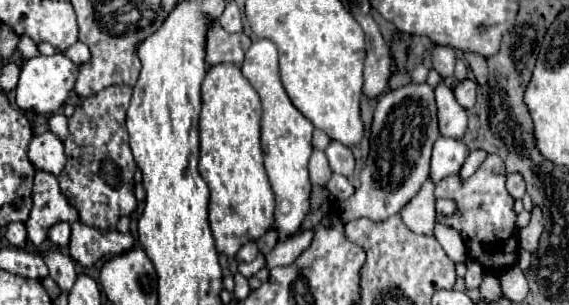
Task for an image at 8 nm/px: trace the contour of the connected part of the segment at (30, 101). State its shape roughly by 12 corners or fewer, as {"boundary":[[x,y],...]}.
{"boundary":[[63,52],[29,58],[17,106],[55,114],[79,66]]}

